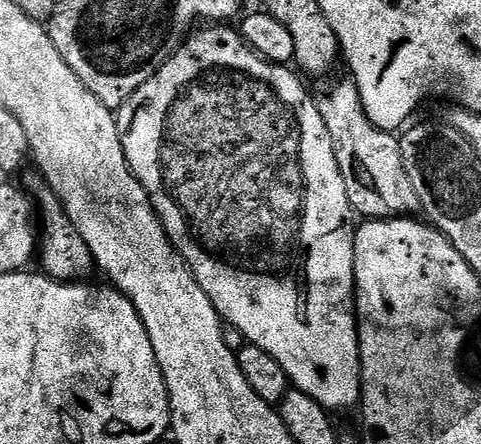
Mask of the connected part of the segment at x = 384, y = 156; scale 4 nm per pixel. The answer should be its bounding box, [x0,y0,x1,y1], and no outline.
[316,77,422,221]

